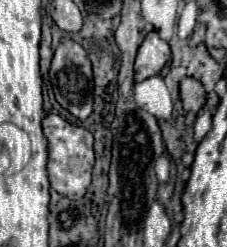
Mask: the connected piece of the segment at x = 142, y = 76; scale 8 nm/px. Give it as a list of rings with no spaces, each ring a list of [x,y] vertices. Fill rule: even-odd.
[[[152,31],[144,39],[144,43],[142,43],[140,51],[138,51],[138,57],[136,57],[136,67],[134,67],[136,83],[146,81],[148,77],[160,75],[160,71],[170,61],[170,57],[172,57],[170,45],[166,41],[162,41],[156,31]]]

